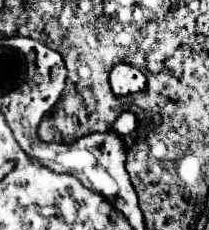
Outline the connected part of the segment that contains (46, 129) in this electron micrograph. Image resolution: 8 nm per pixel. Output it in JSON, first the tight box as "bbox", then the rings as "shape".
{"bbox":[39,117,57,141],"shape":[[[43,117],[41,125],[39,125],[39,137],[41,141],[49,141],[49,139],[57,139],[57,119],[51,117]]]}

